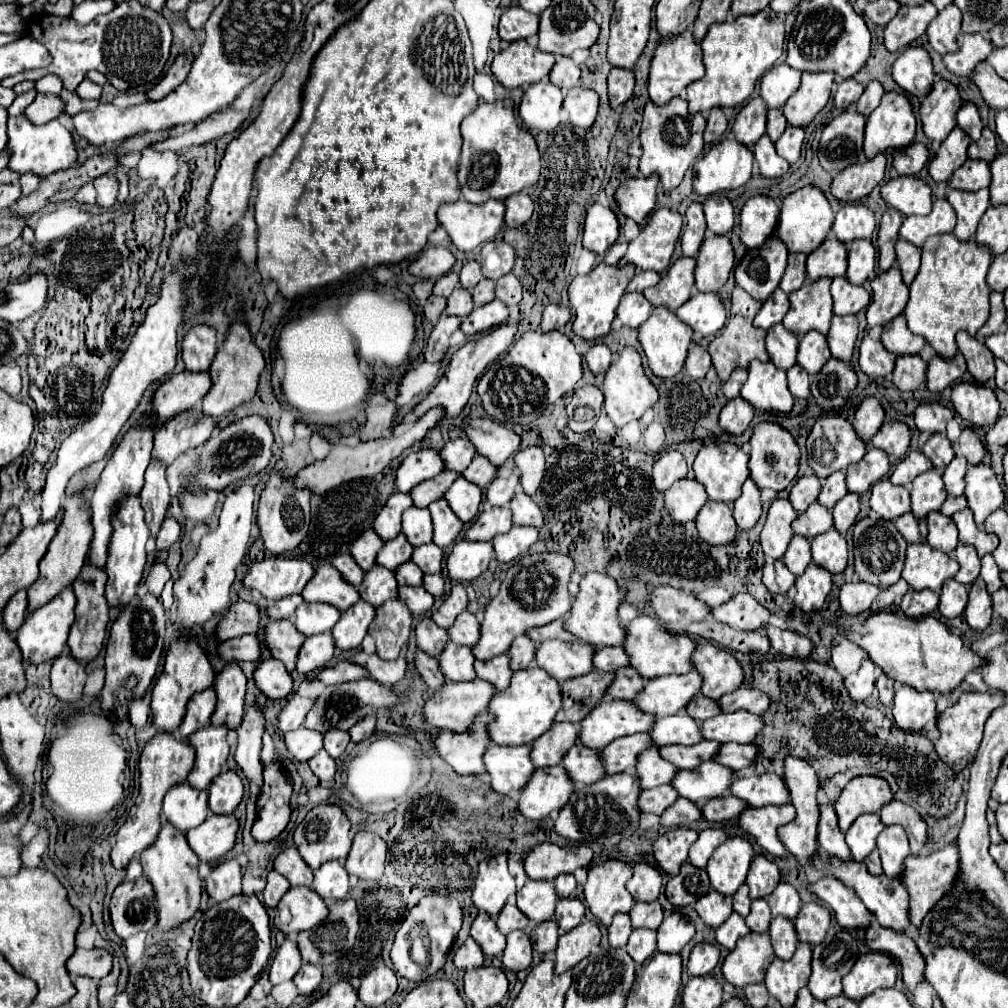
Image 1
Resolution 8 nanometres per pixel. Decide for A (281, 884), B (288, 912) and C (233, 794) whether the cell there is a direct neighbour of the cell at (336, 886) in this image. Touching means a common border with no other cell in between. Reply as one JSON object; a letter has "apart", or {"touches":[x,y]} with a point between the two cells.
{"A":"apart","B":{"touches":[319,895]},"C":"apart"}

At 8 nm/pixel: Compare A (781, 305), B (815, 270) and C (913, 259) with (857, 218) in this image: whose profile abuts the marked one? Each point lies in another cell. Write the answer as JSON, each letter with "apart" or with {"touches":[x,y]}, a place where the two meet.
{"A":"apart","B":{"touches":[839,240]},"C":"apart"}

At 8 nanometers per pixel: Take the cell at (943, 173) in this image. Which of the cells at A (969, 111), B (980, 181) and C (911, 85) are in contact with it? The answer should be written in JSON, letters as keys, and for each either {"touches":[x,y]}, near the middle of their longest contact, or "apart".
{"A":{"touches":[964,132]},"B":{"touches":[956,170]},"C":"apart"}

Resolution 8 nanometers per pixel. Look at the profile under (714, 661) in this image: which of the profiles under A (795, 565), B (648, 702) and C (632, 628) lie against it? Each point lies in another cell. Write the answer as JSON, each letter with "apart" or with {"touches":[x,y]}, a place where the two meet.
{"A":"apart","B":{"touches":[700,678]},"C":{"touches":[691,656]}}

